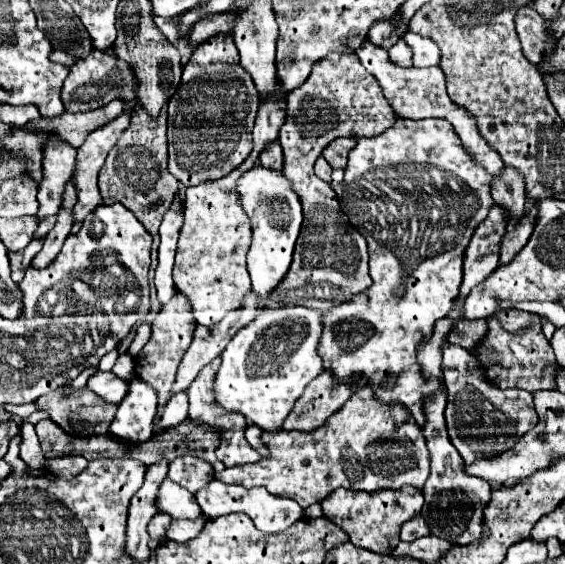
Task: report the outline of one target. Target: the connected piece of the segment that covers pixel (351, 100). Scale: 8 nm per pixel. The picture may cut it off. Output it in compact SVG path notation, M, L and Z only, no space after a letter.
M328 54L326 58L314 64L308 80L288 96L286 122L282 124L278 134L284 152L282 170L286 172L286 176L290 176L294 192L298 192L304 208L304 224L296 240L290 270L286 272L278 288L274 288L268 294L268 298L260 298L256 292L248 292L238 312L226 314L222 322L210 328L196 328L192 344L178 366L176 382L170 390L170 396L186 392L192 380L198 376L198 372L222 354L222 350L234 338L238 328L248 326L258 316L258 310L306 306L320 312L328 312L330 308L342 304L342 300L348 300L350 296L370 288L366 240L346 220L346 214L340 210L336 192L330 188L330 184L326 184L314 174L314 162L332 140L372 138L392 128L394 122L394 108L390 108L378 80L370 72L366 72L356 54Z

